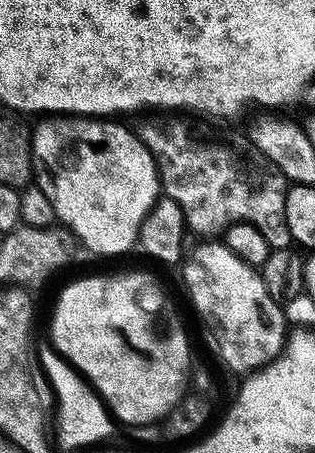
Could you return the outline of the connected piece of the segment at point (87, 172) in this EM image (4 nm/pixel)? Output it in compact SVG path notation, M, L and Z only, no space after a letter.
M46 115L30 135L32 177L48 195L55 218L69 229L83 246L102 257L118 257L138 244L140 223L160 196L158 168L154 156L133 128L117 125L117 120L89 115Z

